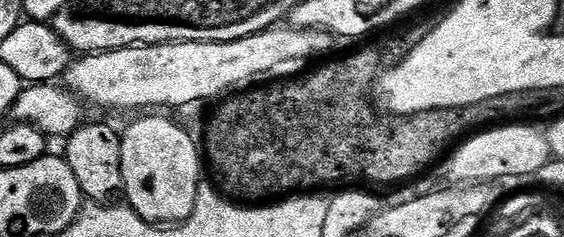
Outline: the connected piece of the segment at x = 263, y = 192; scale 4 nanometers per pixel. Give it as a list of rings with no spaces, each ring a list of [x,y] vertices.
[[[388,40],[385,44],[376,44],[373,48],[366,49],[365,52],[352,52],[345,60],[336,60],[333,64],[324,64],[317,72],[312,72],[309,76],[302,77],[301,80],[288,80],[285,84],[272,84],[269,88],[256,88],[257,86],[252,86],[247,90],[237,91],[227,98],[221,99],[215,105],[217,108],[213,110],[212,117],[209,118],[208,125],[204,128],[204,144],[202,140],[202,152],[206,157],[206,168],[207,171],[208,168],[212,171],[212,177],[210,177],[211,183],[227,199],[233,202],[272,202],[277,198],[283,197],[285,194],[300,194],[305,190],[324,190],[320,188],[332,188],[335,184],[342,184],[338,186],[368,186],[364,184],[392,184],[390,186],[400,186],[405,182],[416,180],[421,174],[427,173],[429,171],[427,168],[444,151],[447,153],[453,145],[463,141],[469,134],[475,133],[477,130],[487,130],[493,127],[492,112],[484,110],[484,108],[480,110],[476,104],[471,104],[465,108],[443,108],[442,110],[419,112],[413,116],[393,116],[391,114],[379,114],[380,116],[375,116],[364,105],[364,99],[367,98],[368,92],[370,96],[374,85],[377,83],[382,71],[380,63],[383,60],[386,62],[385,65],[388,66],[397,63],[398,57],[401,55],[401,52],[399,52],[399,46],[394,41]]]

